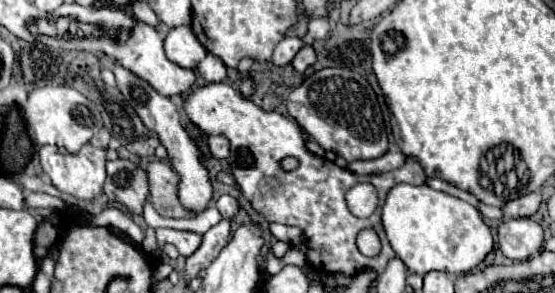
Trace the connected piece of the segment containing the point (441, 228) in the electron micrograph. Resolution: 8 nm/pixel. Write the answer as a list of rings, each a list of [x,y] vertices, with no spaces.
[[[396,184],[386,196],[384,212],[382,212],[382,224],[384,224],[388,242],[390,242],[392,250],[396,252],[396,256],[406,264],[406,268],[410,272],[420,274],[420,276],[424,276],[432,270],[464,274],[464,272],[472,270],[476,264],[480,264],[494,246],[490,228],[484,224],[480,212],[472,204],[468,204],[468,202],[464,202],[452,194],[432,190],[426,184],[422,184],[422,186]]]

